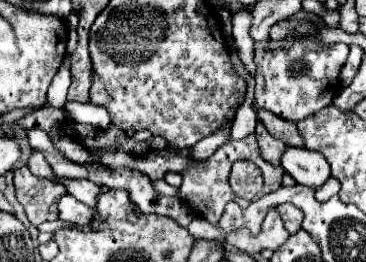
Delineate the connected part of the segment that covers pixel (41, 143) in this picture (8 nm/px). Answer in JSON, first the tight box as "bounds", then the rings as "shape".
{"bounds":[26,128,60,154],"shape":[[[32,128],[32,130],[26,130],[26,134],[28,134],[30,146],[34,146],[36,150],[48,150],[48,152],[52,152],[52,154],[60,154],[60,152],[52,146],[52,140],[50,140],[48,132],[44,132],[44,130],[40,130],[40,128]]]}

